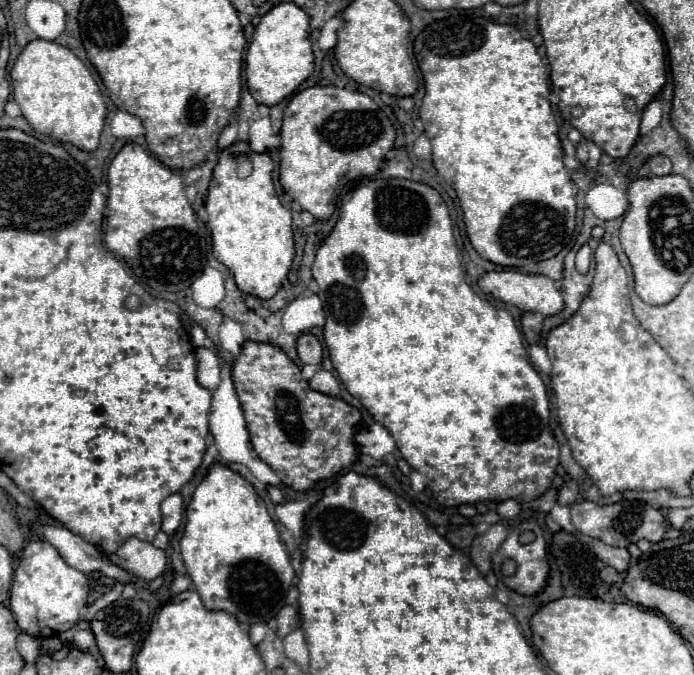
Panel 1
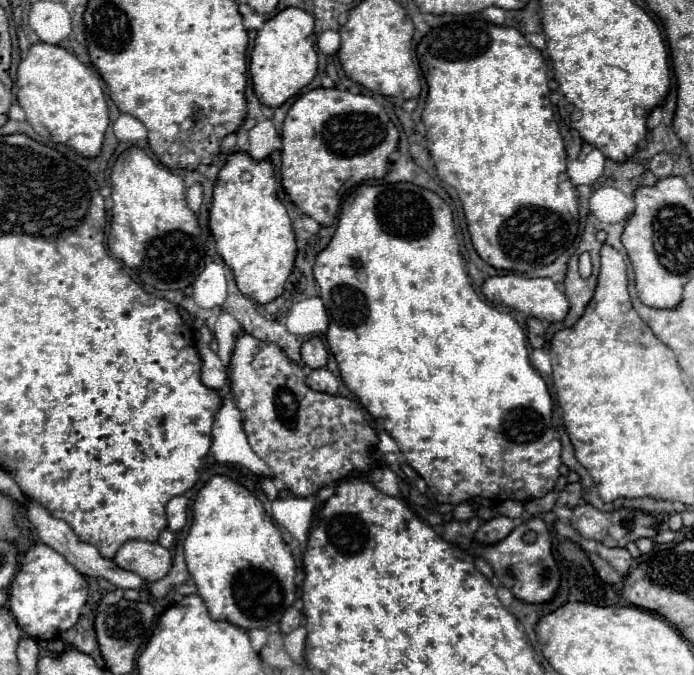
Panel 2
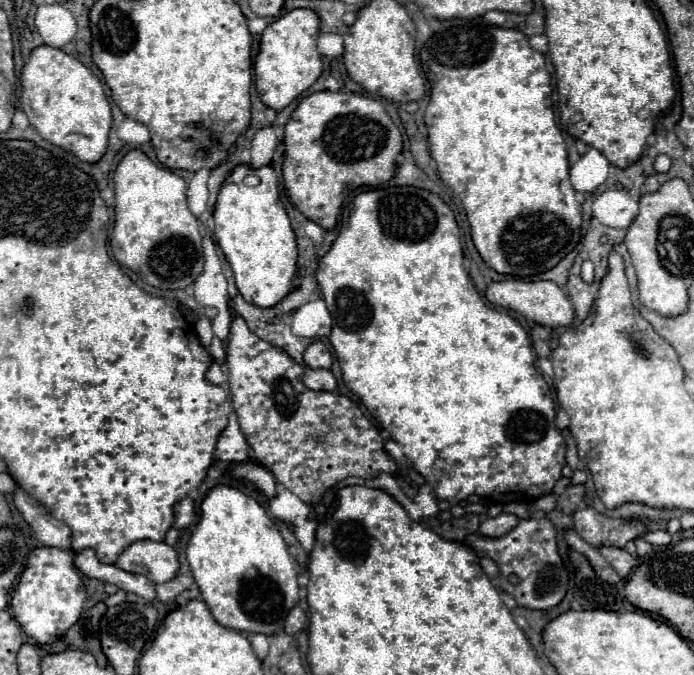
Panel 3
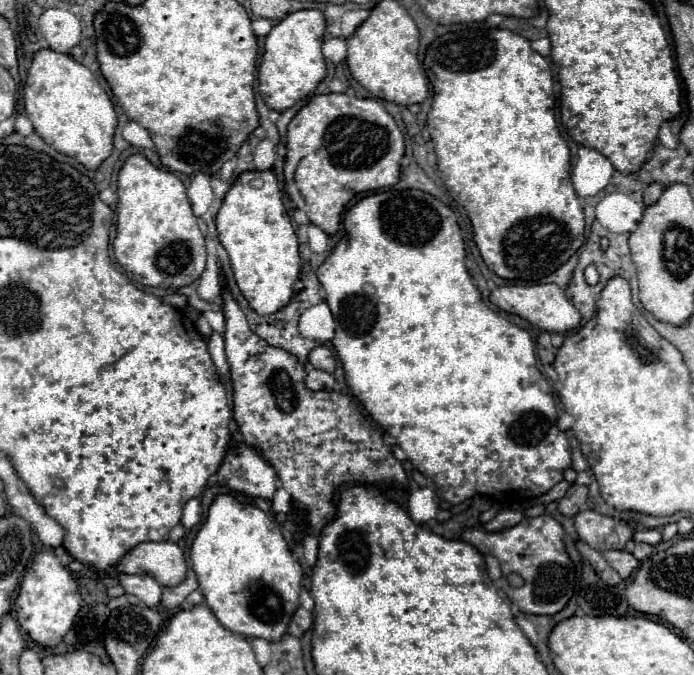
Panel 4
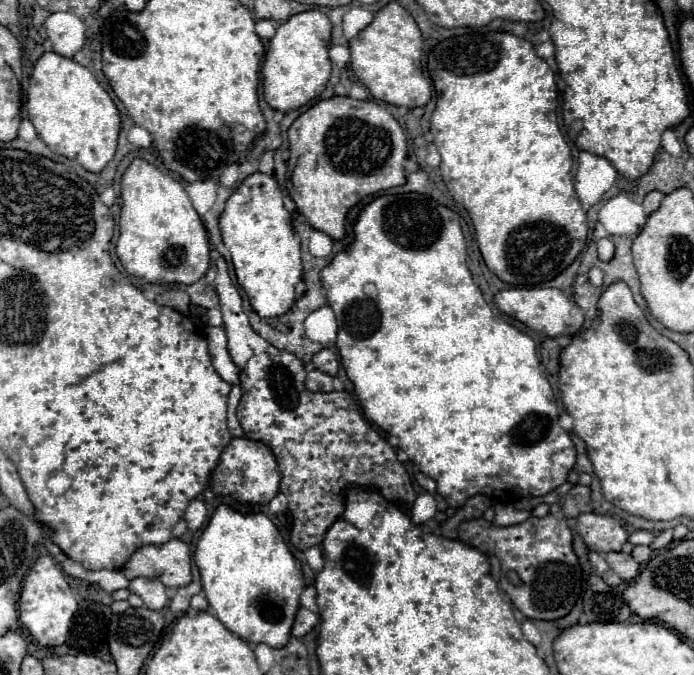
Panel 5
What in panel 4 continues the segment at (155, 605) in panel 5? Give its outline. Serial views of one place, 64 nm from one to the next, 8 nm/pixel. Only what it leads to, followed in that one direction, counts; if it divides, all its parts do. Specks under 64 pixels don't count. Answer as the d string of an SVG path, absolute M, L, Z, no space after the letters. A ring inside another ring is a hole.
M116 574L118 584L124 588L124 592L138 596L148 608L156 608L160 604L162 588L152 576L138 576L138 574Z

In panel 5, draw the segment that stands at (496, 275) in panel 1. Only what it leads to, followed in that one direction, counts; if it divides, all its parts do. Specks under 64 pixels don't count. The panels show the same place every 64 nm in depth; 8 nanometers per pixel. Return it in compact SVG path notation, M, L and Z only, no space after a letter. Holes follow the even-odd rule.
M539 287L536 288L508 288L500 290L494 296L494 304L500 308L500 312L524 322L536 332L542 332L544 336L556 338L556 336L568 336L580 332L584 324L584 314L580 308L576 308L574 300L566 298L562 290L558 288Z

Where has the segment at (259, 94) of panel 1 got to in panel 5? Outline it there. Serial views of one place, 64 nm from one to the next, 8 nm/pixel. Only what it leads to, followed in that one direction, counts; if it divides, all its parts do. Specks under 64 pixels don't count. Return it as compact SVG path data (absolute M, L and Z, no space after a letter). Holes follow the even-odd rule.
M306 10L290 16L276 28L276 34L268 42L268 52L262 62L262 92L264 100L280 112L290 112L314 100L330 78L330 44L332 24L320 10Z

